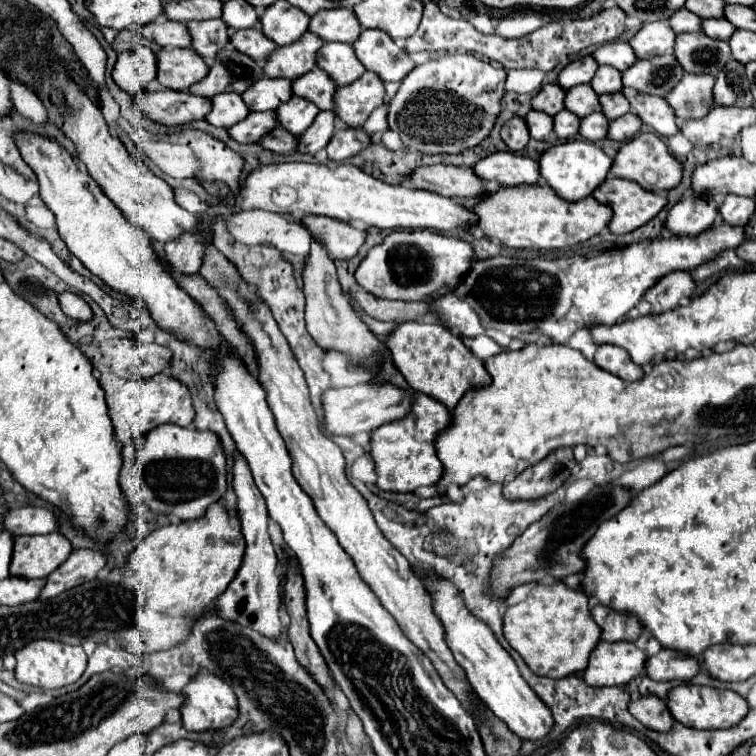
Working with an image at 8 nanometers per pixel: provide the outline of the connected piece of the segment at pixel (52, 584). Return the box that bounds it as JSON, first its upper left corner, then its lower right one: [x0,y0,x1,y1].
[38,550,106,600]

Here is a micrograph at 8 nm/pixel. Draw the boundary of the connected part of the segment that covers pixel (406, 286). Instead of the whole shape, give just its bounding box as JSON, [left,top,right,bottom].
[356,230,472,302]

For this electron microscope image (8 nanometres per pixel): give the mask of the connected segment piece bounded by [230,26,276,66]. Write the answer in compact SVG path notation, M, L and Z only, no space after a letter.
M256 26L254 28L246 28L246 30L234 30L230 34L230 42L232 42L232 46L236 50L242 50L250 58L254 58L260 66L266 64L266 58L276 48L276 44L270 42L270 38L266 38L262 34L262 30L256 28Z

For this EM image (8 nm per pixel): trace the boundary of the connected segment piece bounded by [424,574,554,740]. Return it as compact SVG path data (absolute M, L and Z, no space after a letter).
M434 574L428 576L424 580L426 590L432 596L432 608L434 614L440 618L440 622L446 628L448 634L448 646L454 654L454 658L458 660L458 664L466 670L466 676L470 680L470 684L474 686L478 698L502 720L506 722L506 726L524 740L540 740L546 734L552 732L554 728L554 716L552 710L542 702L542 698L538 698L538 694L528 686L528 682L522 678L516 662L512 660L512 656L500 646L500 642L496 640L496 636L492 634L492 630L480 622L478 618L474 618L462 598L458 596L458 590L450 584L444 582L444 578L436 578Z

